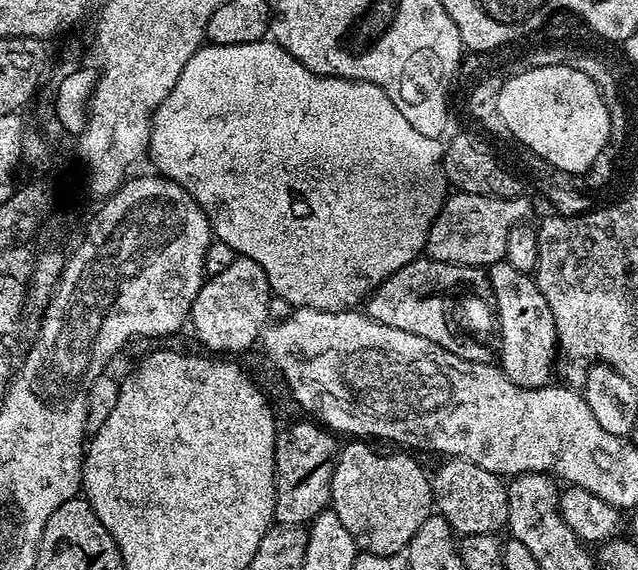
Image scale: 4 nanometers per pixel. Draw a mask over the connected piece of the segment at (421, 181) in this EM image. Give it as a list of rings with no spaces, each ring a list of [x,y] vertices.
[[[273,40],[227,46],[203,45],[192,60],[184,64],[184,72],[180,72],[172,92],[168,92],[166,99],[158,106],[150,124],[148,147],[149,161],[154,161],[158,169],[155,171],[173,182],[181,182],[194,195],[199,208],[206,213],[215,239],[228,244],[238,256],[256,260],[256,264],[264,268],[264,276],[268,276],[271,291],[283,297],[291,307],[324,312],[336,312],[365,303],[380,283],[425,251],[430,226],[448,197],[446,171],[442,169],[443,153],[443,143],[416,132],[416,128],[400,116],[400,108],[396,108],[396,104],[392,104],[392,100],[388,100],[376,84],[314,74]]]

